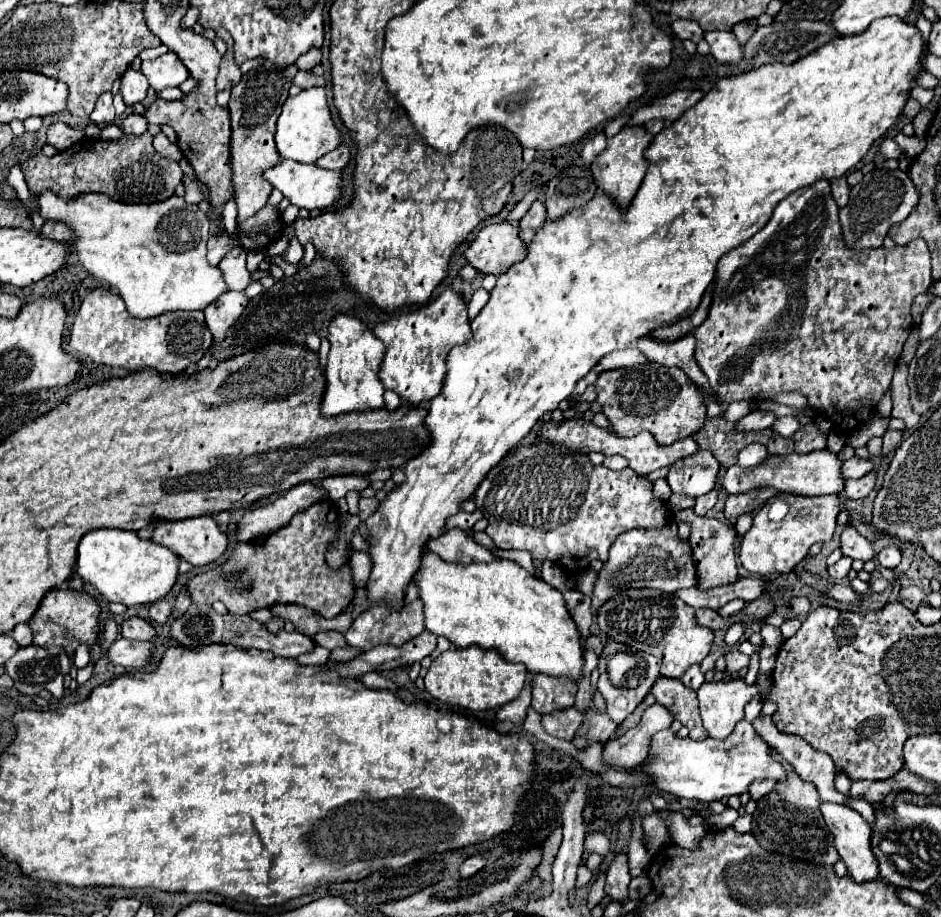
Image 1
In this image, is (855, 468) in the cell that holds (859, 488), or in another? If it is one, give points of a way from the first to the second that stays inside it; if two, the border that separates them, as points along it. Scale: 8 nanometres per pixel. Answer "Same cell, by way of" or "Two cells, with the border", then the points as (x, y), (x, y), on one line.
Two cells, with the border (845, 480), (861, 479), (862, 477), (864, 477), (864, 475), (867, 475), (868, 473), (871, 473), (874, 470)

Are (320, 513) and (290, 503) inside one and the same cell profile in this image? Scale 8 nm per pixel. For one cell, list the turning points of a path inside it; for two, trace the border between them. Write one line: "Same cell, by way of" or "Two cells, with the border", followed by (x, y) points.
Two cells, with the border (239, 542), (253, 542), (271, 535), (274, 531), (288, 525), (294, 515), (300, 514), (312, 507), (313, 504), (324, 502), (324, 499), (329, 498)

